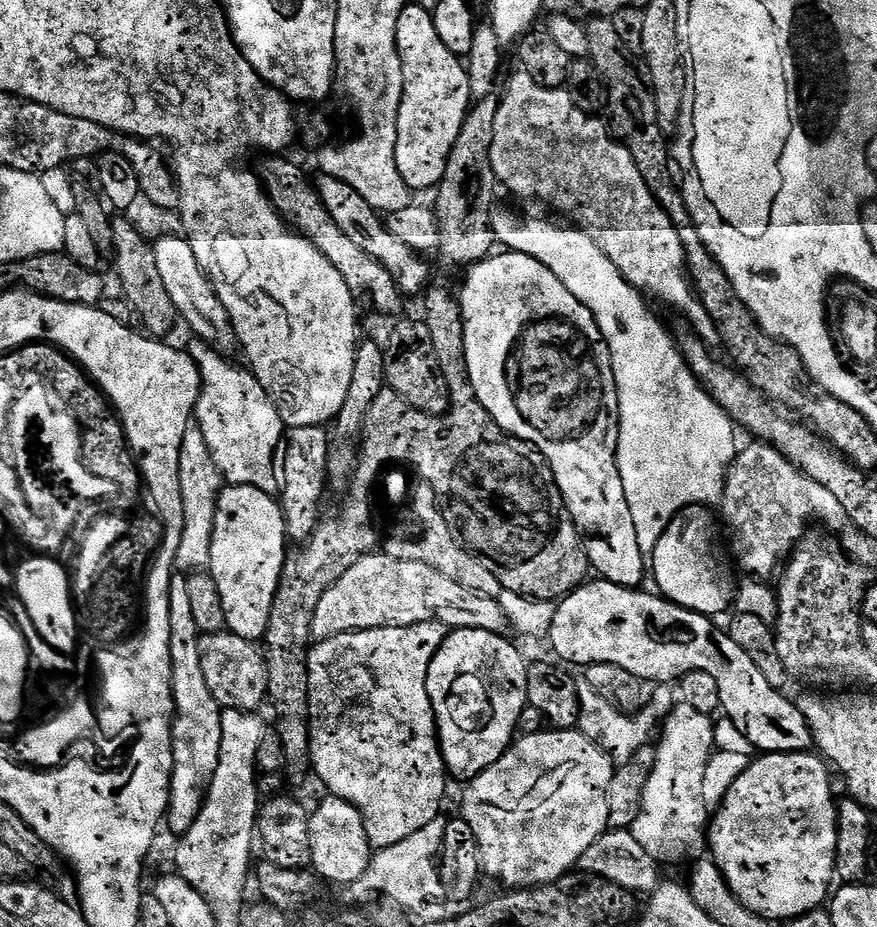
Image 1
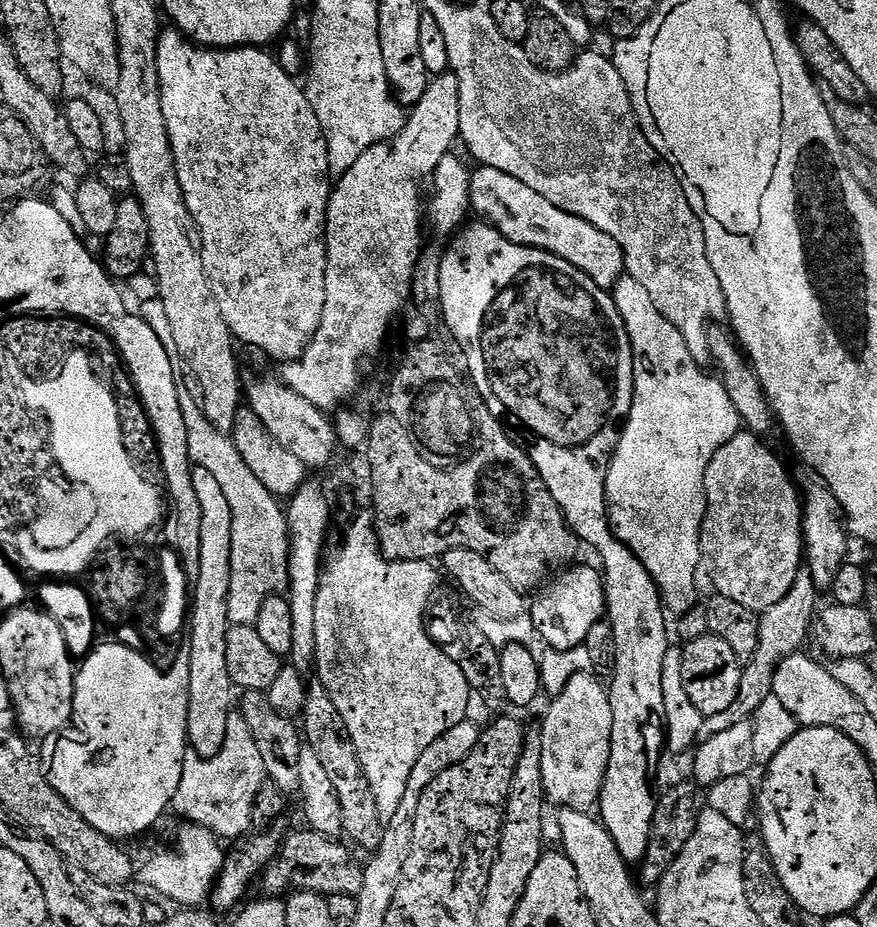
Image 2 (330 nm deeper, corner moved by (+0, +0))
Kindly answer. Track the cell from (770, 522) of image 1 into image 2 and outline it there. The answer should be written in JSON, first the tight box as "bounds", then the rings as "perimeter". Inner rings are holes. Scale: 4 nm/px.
{"bounds":[700,430,806,614],"perimeter":[[[741,430],[710,458],[704,479],[704,524],[700,528],[702,564],[706,572],[708,568],[708,576],[716,587],[713,589],[757,614],[786,598],[806,560],[801,493],[793,477],[788,477],[783,462],[764,443],[753,432]]]}

